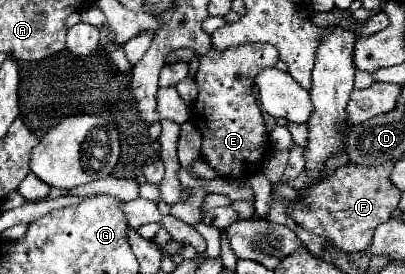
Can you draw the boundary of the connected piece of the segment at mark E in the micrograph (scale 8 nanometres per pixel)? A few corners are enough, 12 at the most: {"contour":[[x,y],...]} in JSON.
{"contour":[[270,43],[210,45],[192,115],[202,159],[250,177],[268,157],[252,93]]}

